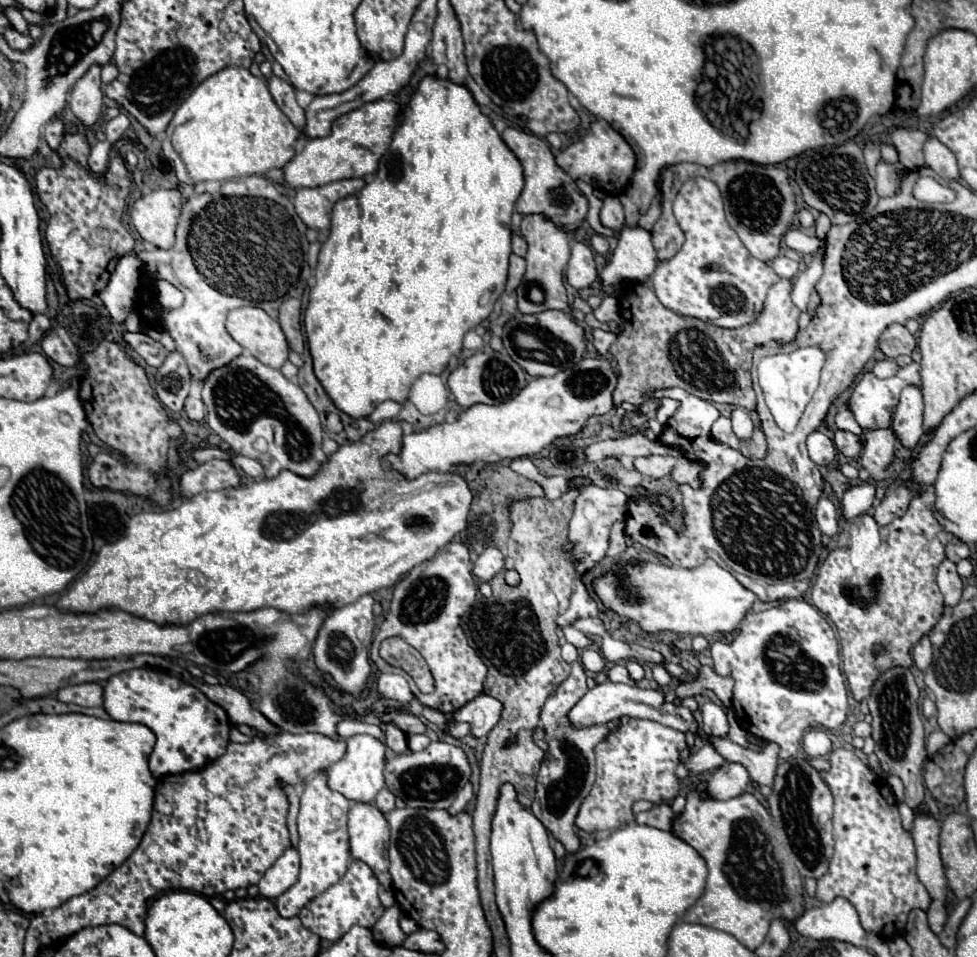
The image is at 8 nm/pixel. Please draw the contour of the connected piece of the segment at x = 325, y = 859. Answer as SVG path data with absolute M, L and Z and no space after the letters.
M325 771L317 773L313 779L305 783L305 791L301 795L301 809L297 817L297 829L299 829L297 851L301 857L301 875L299 875L299 881L289 891L285 891L275 899L275 905L281 917L295 917L307 901L323 893L329 885L337 883L345 875L351 863L349 833L347 833L349 807L351 807L351 801L347 797L329 789Z

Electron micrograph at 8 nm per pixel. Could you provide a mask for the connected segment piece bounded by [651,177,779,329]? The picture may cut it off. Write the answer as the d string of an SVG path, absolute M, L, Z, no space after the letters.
M705 177L683 183L673 203L673 213L685 233L685 243L667 261L659 261L651 275L657 299L681 317L695 317L705 323L737 329L755 321L769 287L779 281L769 263L755 259L725 219L717 185Z

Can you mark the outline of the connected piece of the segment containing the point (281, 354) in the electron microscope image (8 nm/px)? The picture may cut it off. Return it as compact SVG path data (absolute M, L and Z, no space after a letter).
M239 307L227 315L229 335L245 347L261 363L281 369L287 361L287 341L275 319L271 319L263 309Z

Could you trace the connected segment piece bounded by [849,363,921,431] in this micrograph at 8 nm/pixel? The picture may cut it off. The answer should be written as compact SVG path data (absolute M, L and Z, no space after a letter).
M911 363L907 367L901 367L897 373L899 375L893 375L893 377L887 377L887 379L877 379L873 373L863 373L859 379L857 379L857 385L853 389L853 395L849 399L849 409L853 411L857 423L869 431L869 429L881 429L881 427L889 427L891 425L891 415L893 415L893 409L899 401L899 393L901 389L905 389L907 385L917 385L921 387L921 377L919 377L919 371L921 371L921 365L919 363Z

